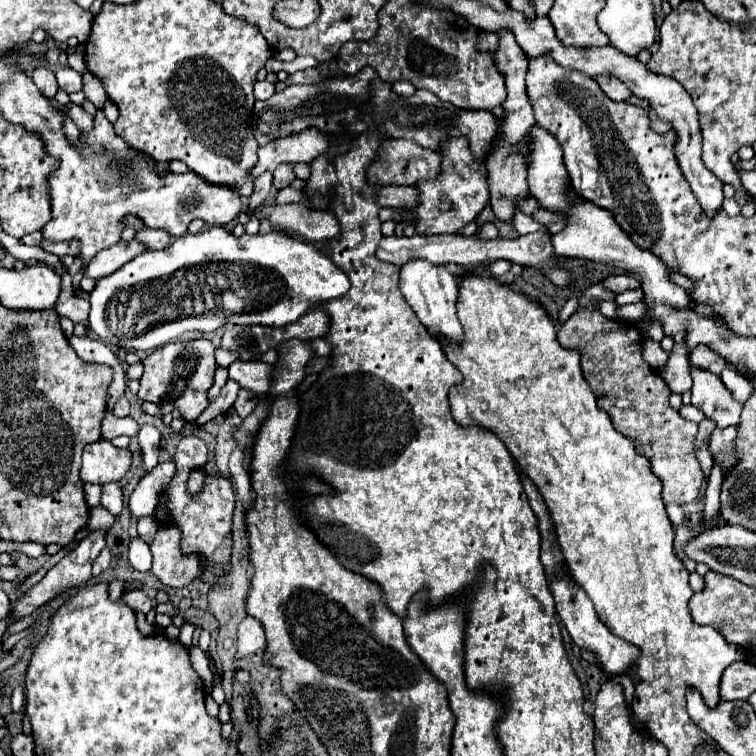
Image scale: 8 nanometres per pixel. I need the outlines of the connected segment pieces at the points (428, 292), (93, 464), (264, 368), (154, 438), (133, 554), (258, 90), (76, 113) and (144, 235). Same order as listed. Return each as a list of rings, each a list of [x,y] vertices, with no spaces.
[[[406,263],[400,269],[400,289],[408,301],[408,305],[414,309],[422,325],[428,329],[428,333],[434,339],[448,339],[450,343],[460,343],[464,337],[462,325],[456,317],[456,299],[458,299],[458,283],[454,275],[448,273],[446,267],[432,267],[432,263]]]
[[[100,439],[84,447],[82,455],[82,481],[84,483],[110,483],[122,481],[130,469],[130,449],[118,449],[110,441]]]
[[[236,361],[228,367],[230,379],[234,379],[240,387],[252,389],[258,395],[264,395],[270,389],[272,365],[260,361]]]
[[[142,425],[138,431],[142,455],[144,455],[144,465],[142,465],[142,475],[150,473],[158,465],[158,453],[160,453],[160,431],[156,425]]]
[[[136,537],[136,539],[130,543],[128,557],[130,557],[130,565],[132,565],[134,569],[138,569],[138,571],[150,571],[150,569],[152,569],[150,547],[148,547],[140,537]]]
[[[256,81],[256,85],[254,85],[254,97],[262,99],[262,101],[270,99],[274,95],[274,91],[276,91],[276,87],[270,81]]]
[[[70,103],[68,111],[64,111],[64,115],[70,115],[76,121],[80,131],[90,131],[92,129],[92,115],[88,111],[84,111],[80,105]]]
[[[142,229],[136,233],[138,239],[142,239],[142,243],[148,243],[152,249],[164,249],[170,245],[172,241],[172,235],[166,233],[166,231],[160,231],[160,229]]]

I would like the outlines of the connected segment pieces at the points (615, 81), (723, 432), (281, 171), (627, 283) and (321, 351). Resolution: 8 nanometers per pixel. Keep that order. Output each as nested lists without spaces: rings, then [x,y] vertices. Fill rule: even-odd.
[[[596,75],[596,83],[612,101],[628,101],[632,91],[614,75]]]
[[[726,427],[726,429],[714,429],[710,439],[708,439],[708,447],[712,457],[716,459],[716,463],[720,465],[722,473],[726,475],[738,461],[736,461],[736,447],[734,447],[734,439],[738,435],[736,427]]]
[[[280,165],[274,169],[274,187],[276,189],[284,189],[294,181],[294,171],[290,165]]]
[[[610,275],[608,279],[604,279],[602,283],[608,291],[612,291],[614,295],[622,293],[622,291],[628,291],[628,289],[638,289],[640,287],[640,281],[634,279],[632,275]]]
[[[323,338],[311,340],[310,346],[314,351],[314,357],[328,357],[331,355],[332,346]]]

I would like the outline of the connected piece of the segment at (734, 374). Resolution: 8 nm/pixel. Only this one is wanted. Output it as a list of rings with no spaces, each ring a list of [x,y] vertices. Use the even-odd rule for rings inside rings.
[[[726,367],[726,369],[720,373],[720,379],[722,379],[722,383],[732,391],[734,399],[740,401],[740,403],[746,401],[746,393],[752,393],[752,391],[754,391],[752,383],[750,383],[748,379],[744,379],[744,375],[740,375],[738,371],[734,371],[734,369],[730,369],[730,367]]]

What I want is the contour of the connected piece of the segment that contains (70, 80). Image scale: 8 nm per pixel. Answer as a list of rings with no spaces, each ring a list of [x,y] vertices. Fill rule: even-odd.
[[[62,67],[56,71],[56,79],[58,79],[58,87],[64,89],[66,93],[76,93],[82,91],[82,75],[76,73],[70,67]]]

